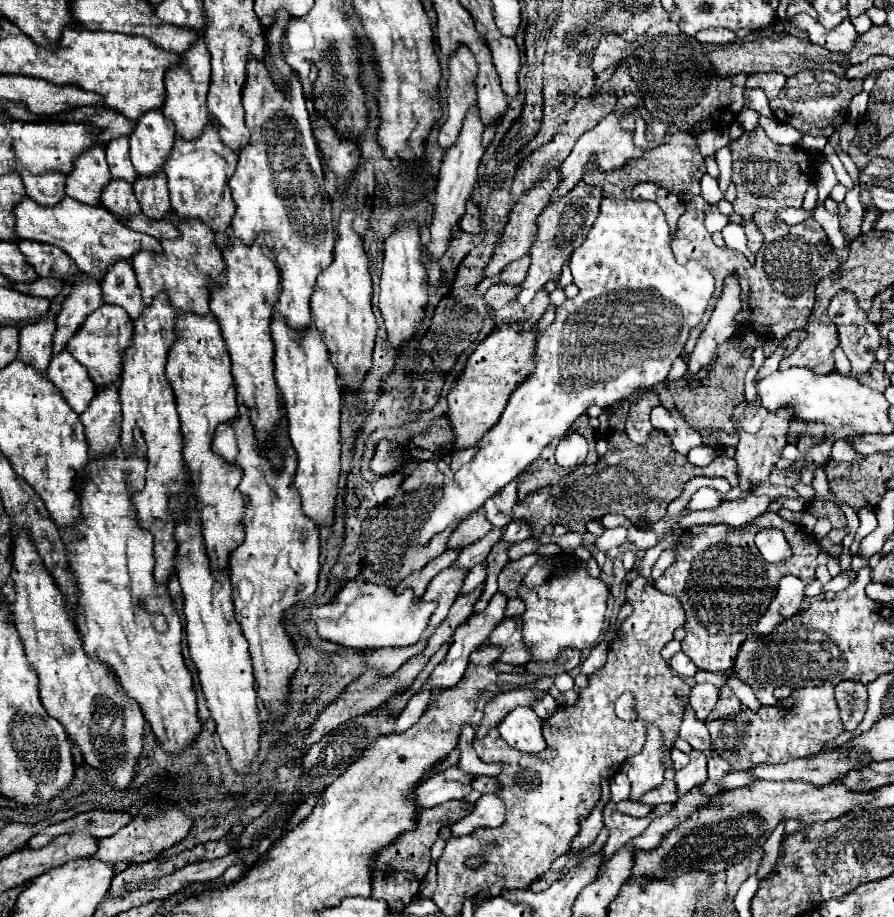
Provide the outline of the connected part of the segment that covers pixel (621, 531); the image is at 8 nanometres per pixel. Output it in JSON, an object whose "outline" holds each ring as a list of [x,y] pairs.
{"outline":[[[614,528],[614,530],[606,530],[600,538],[594,540],[594,546],[602,552],[608,552],[612,548],[618,548],[626,542],[626,528]]]}

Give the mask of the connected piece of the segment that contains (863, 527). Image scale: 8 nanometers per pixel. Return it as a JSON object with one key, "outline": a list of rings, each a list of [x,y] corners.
{"outline":[[[866,507],[858,512],[859,528],[856,532],[854,542],[850,546],[852,556],[856,555],[859,550],[861,540],[875,530],[877,527],[877,518],[871,507]]]}

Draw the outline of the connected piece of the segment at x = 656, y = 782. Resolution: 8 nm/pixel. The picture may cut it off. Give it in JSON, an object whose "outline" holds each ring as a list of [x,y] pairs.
{"outline":[[[656,726],[648,728],[648,738],[644,744],[644,750],[632,758],[628,758],[628,780],[632,786],[630,798],[632,802],[640,802],[640,798],[658,788],[664,782],[664,768],[662,768],[662,756],[666,754],[666,748],[662,744],[660,730]]]}

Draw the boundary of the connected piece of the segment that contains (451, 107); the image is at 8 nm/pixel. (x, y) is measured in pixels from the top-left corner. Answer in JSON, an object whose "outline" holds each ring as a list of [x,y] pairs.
{"outline":[[[458,48],[458,52],[450,56],[446,120],[440,126],[440,136],[438,136],[438,144],[442,150],[448,150],[452,148],[452,144],[456,144],[466,112],[472,106],[476,106],[476,100],[478,100],[476,74],[478,74],[478,64],[472,52],[468,48]]]}

